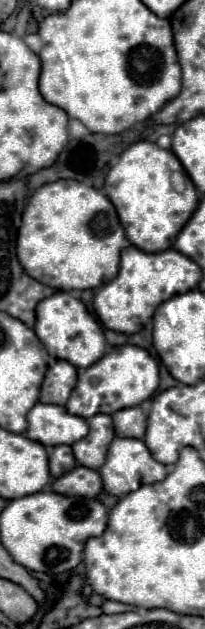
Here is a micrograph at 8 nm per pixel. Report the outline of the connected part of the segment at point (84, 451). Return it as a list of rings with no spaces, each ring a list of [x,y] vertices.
[[[96,415],[88,419],[90,433],[72,445],[74,457],[80,465],[90,469],[100,469],[104,465],[104,457],[108,451],[108,445],[114,439],[114,427],[110,415]]]

